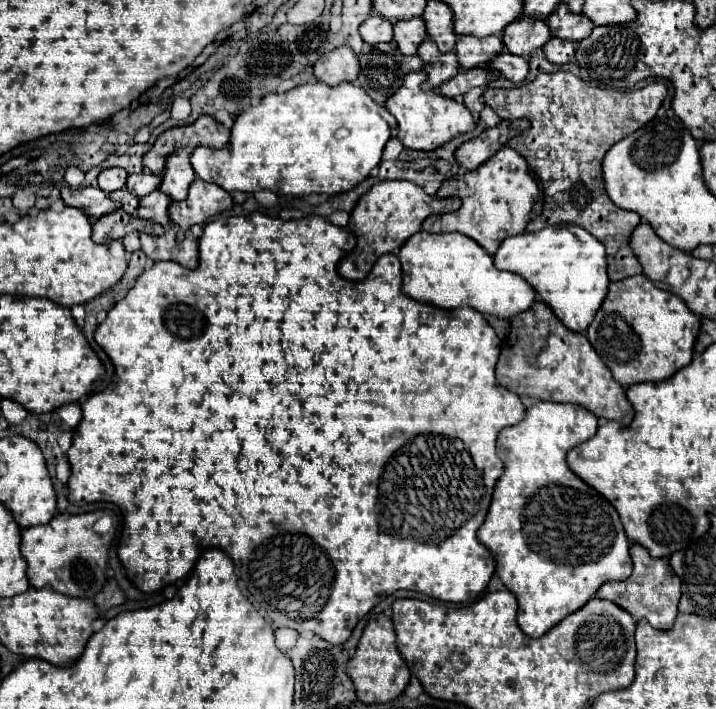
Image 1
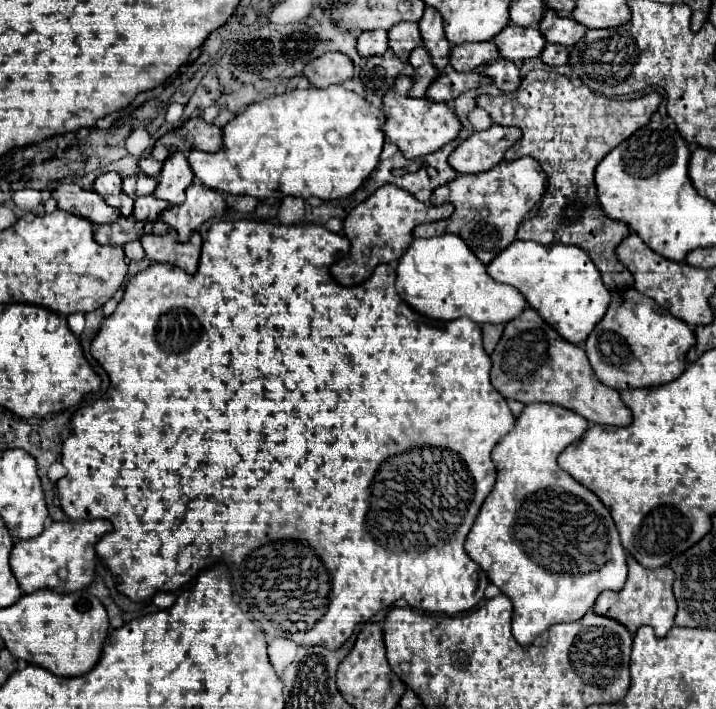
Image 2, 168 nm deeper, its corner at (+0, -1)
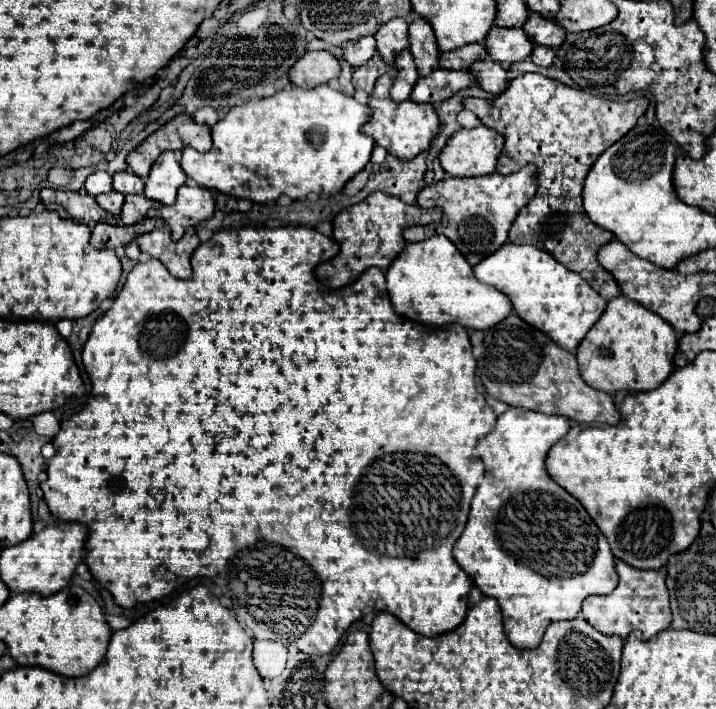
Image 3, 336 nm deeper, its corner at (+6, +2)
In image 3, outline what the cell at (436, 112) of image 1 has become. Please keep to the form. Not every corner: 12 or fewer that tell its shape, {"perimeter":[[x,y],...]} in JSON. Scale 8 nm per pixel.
{"perimeter":[[391,75],[369,97],[361,127],[397,159],[429,149],[441,121],[433,105],[389,99]]}

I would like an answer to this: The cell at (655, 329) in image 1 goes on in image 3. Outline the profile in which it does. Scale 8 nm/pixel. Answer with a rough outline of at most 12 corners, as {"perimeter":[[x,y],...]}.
{"perimeter":[[619,295],[579,343],[579,371],[605,393],[651,391],[679,335]]}

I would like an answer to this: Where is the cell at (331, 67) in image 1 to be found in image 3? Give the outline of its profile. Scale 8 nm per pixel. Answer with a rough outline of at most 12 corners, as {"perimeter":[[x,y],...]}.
{"perimeter":[[307,51],[289,71],[293,85],[313,89],[339,77],[329,51]]}

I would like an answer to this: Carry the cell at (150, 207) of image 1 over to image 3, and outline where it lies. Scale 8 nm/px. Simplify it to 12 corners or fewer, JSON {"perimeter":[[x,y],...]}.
{"perimeter":[[125,195],[121,221],[145,219],[151,201],[145,195]]}

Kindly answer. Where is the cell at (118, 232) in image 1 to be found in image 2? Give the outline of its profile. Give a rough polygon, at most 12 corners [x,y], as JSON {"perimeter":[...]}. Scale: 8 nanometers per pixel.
{"perimeter":[[119,218],[95,230],[97,244],[123,246],[153,234],[155,222]]}

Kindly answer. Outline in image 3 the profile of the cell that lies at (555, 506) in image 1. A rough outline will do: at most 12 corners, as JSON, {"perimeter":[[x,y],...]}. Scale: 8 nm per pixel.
{"perimeter":[[509,407],[453,557],[517,649],[619,583],[545,469],[567,417]]}

